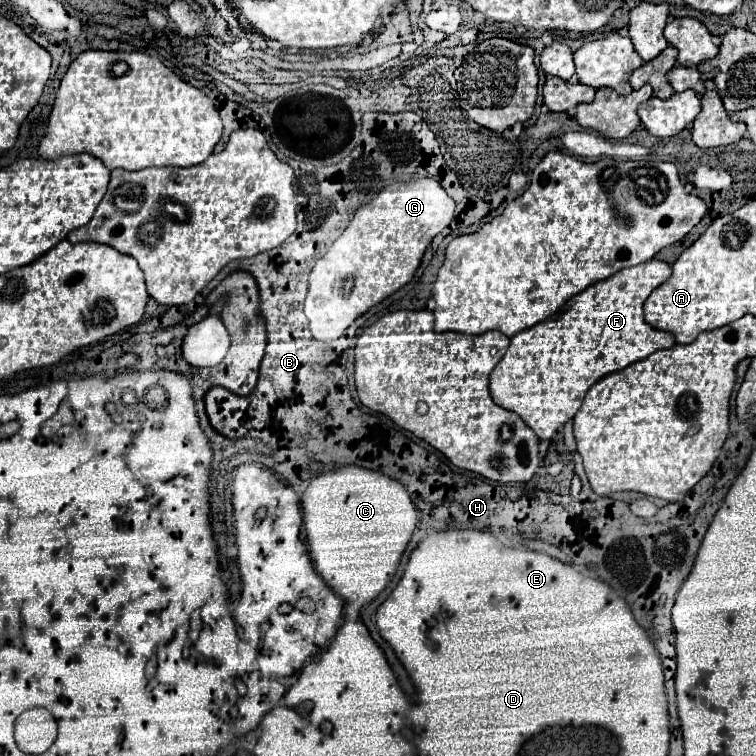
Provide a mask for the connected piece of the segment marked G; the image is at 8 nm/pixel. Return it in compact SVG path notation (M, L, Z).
M416 179L408 183L392 183L384 187L370 203L362 205L346 231L334 241L326 255L314 265L310 273L308 297L304 303L304 313L310 321L310 331L314 339L330 343L338 339L356 317L366 313L372 305L390 297L402 285L406 285L416 273L426 247L432 239L444 231L454 219L454 201L434 179Z

